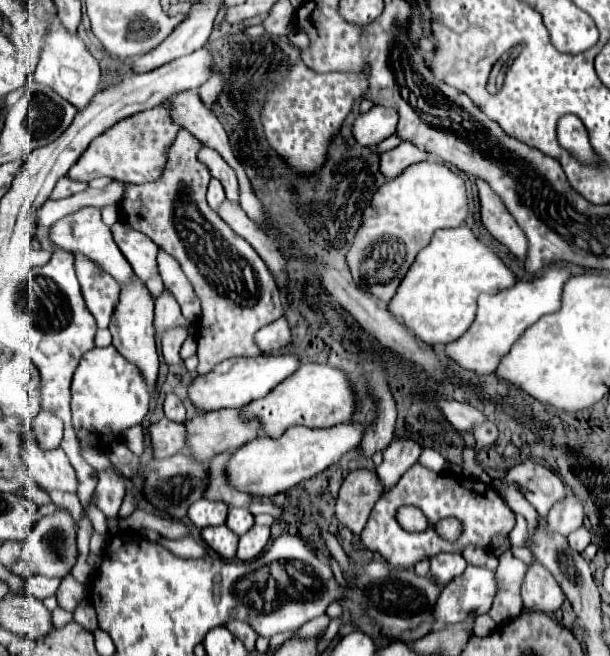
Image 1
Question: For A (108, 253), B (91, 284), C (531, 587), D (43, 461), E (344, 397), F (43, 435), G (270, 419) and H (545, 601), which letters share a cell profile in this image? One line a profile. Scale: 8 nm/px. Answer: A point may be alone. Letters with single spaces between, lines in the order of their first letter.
A
B
C H
D
E G
F

